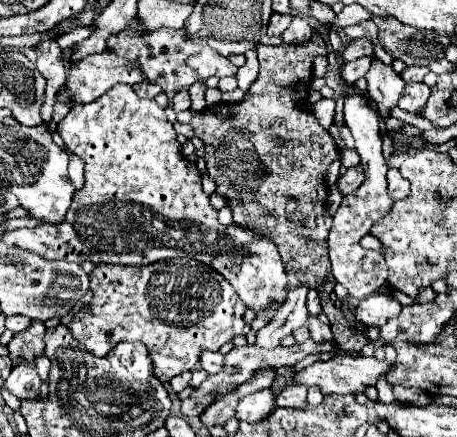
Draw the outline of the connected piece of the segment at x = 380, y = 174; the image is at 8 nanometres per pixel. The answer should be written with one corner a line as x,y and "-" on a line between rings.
356,85
348,87
346,101
344,101
344,121
356,141
356,151
362,159
360,165
366,169
366,181
342,201
342,205
334,215
334,225
330,227
330,235
328,235
328,249
330,249
328,255
332,263
332,275
336,283
344,285
348,289
348,295
354,299
364,299
376,293
386,283
388,271
386,271
384,255
364,249
360,245
360,239
370,231
370,227
378,219
382,219
390,211
394,203
394,199
388,195
388,189
386,189
388,165
386,165
386,159
382,157
382,133
378,127
380,117
378,117
378,111
370,107
370,101
372,99

